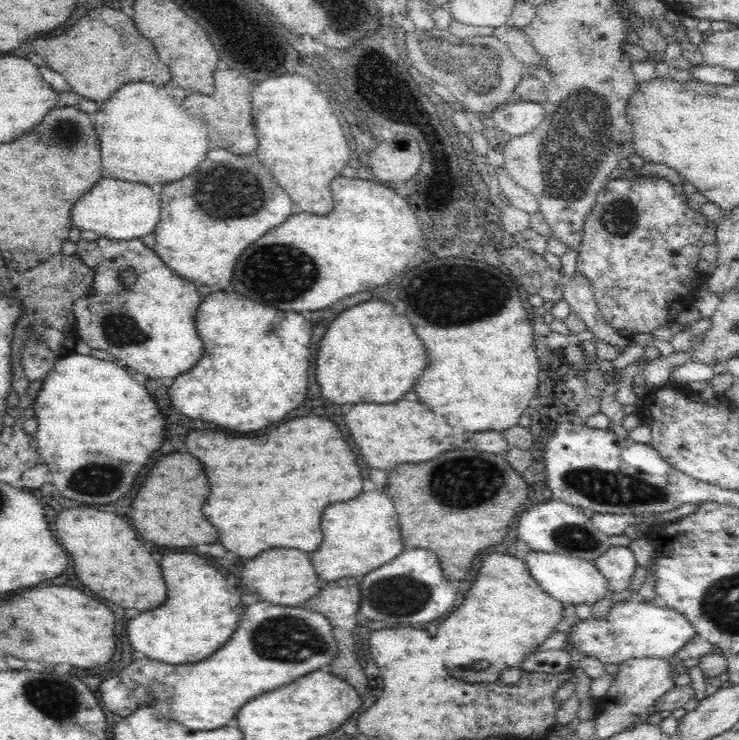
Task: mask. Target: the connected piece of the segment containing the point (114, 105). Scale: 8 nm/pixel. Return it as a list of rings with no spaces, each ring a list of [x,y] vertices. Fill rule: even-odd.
[[[146,82],[124,84],[118,92],[112,94],[106,102],[97,103],[96,112],[89,113],[94,120],[94,128],[102,146],[102,176],[116,178],[128,182],[142,183],[148,186],[159,182],[168,184],[174,180],[182,180],[190,176],[194,168],[206,158],[209,152],[209,136],[205,123],[197,116],[192,116],[182,106],[182,103],[170,96],[166,89]]]

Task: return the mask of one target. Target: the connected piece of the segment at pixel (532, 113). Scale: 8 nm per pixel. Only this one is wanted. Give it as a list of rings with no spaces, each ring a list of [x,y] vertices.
[[[509,101],[496,107],[488,116],[492,117],[496,128],[519,137],[532,132],[542,123],[544,106],[542,103]]]

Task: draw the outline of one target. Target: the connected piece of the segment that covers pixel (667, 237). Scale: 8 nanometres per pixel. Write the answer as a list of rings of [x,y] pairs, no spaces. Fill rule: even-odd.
[[[651,175],[632,178],[620,176],[615,180],[609,180],[608,184],[600,189],[594,206],[590,209],[583,224],[582,240],[578,248],[577,272],[583,274],[590,281],[593,295],[601,315],[610,327],[614,328],[615,331],[619,329],[633,333],[652,333],[660,328],[664,322],[670,322],[670,316],[668,316],[666,308],[668,308],[672,302],[678,302],[682,296],[686,296],[688,292],[694,292],[694,288],[699,287],[699,282],[703,275],[700,274],[696,266],[698,266],[698,262],[700,262],[701,257],[703,257],[700,250],[702,250],[704,242],[700,239],[700,236],[702,236],[702,232],[706,230],[707,225],[706,217],[700,214],[700,212],[689,208],[682,197],[674,191],[673,184],[666,180],[666,178]]]

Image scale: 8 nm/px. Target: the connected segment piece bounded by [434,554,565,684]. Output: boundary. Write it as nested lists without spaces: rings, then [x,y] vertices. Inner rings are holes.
[[[490,554],[482,560],[480,572],[472,588],[468,590],[464,602],[460,608],[454,610],[452,616],[448,616],[438,626],[438,634],[434,636],[436,644],[444,652],[444,662],[452,664],[448,672],[456,672],[456,678],[468,684],[478,684],[478,682],[500,682],[500,674],[506,668],[521,668],[524,659],[538,651],[544,641],[556,630],[560,618],[564,614],[564,607],[559,600],[552,598],[538,583],[530,576],[525,560],[518,560],[508,554]],[[478,660],[488,662],[486,668],[478,670],[474,664]]]

